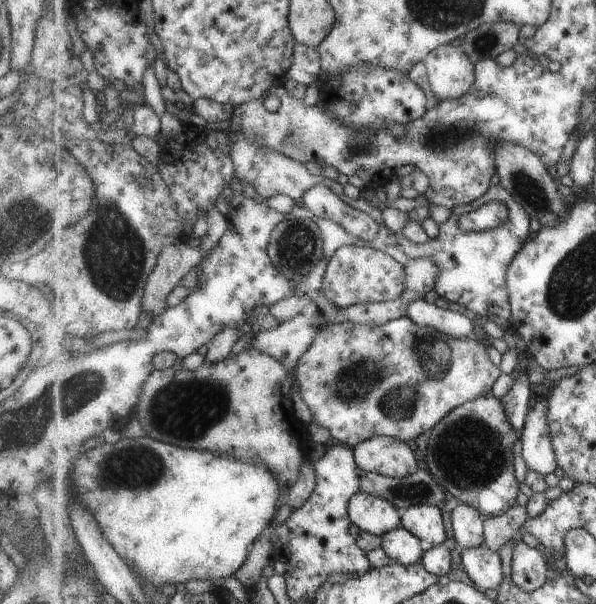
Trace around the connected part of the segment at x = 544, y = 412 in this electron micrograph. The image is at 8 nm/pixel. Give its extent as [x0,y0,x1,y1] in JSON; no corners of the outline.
[519,397,560,475]

